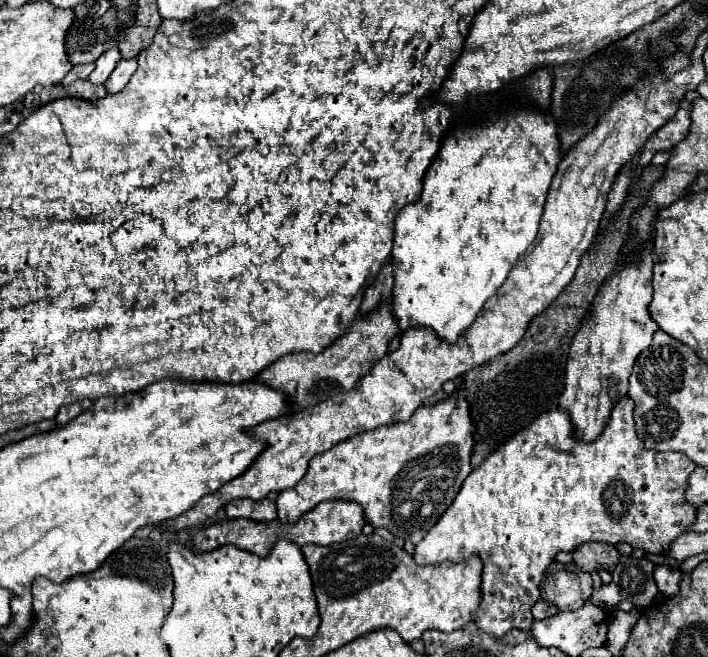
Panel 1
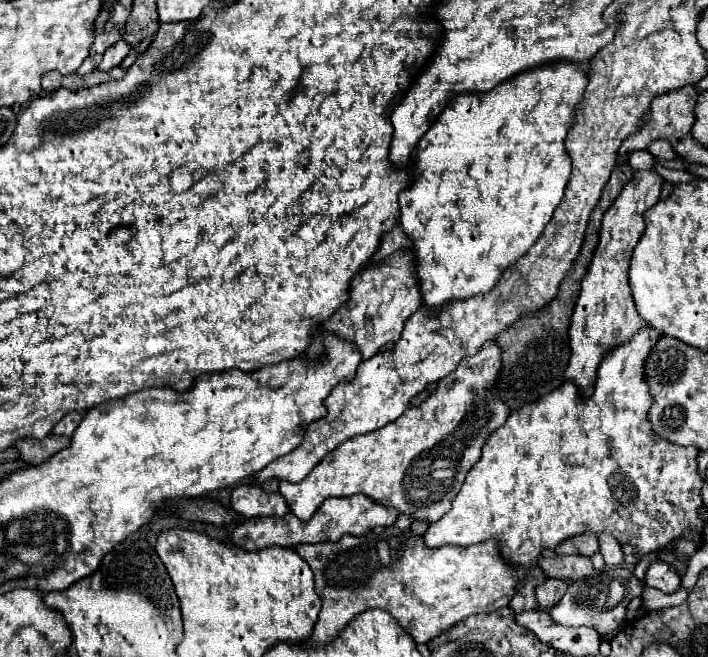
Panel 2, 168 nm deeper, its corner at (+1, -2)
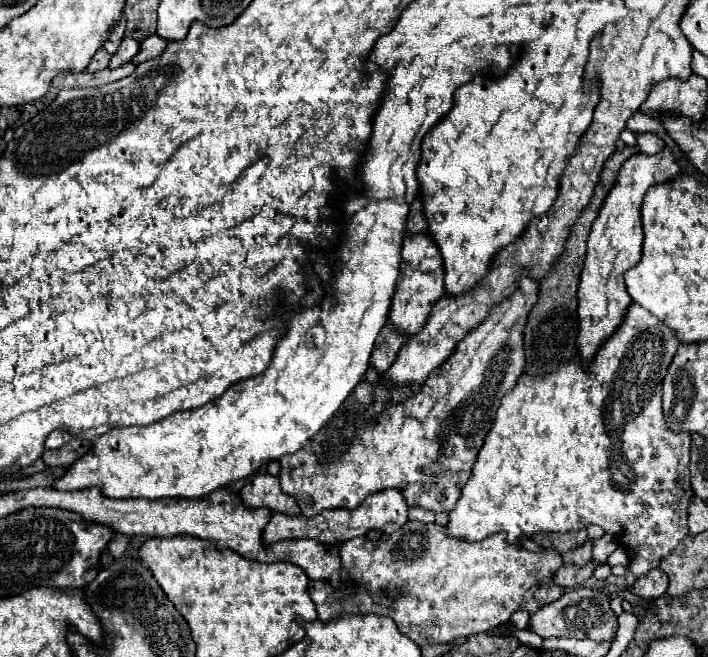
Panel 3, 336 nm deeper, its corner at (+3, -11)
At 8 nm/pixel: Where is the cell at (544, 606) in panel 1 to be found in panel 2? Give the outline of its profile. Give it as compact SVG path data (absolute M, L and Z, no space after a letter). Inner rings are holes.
M547 578L541 586L537 586L537 602L541 610L547 610L547 606L553 606L555 602L559 602L559 598L565 594L567 586L571 582L569 580L559 580L559 578Z

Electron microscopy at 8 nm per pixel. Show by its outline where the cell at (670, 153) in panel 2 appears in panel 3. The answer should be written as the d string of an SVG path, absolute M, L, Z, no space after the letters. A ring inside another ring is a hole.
M641 133L641 135L637 135L637 147L641 153L653 155L653 153L659 153L665 147L665 143L663 143L663 139L659 139L653 133Z

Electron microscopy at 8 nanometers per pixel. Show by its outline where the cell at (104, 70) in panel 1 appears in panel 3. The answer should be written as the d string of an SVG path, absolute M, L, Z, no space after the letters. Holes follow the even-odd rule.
M125 37L123 43L121 43L121 47L117 49L117 53L111 57L109 69L117 69L119 65L129 63L129 61L135 57L137 51L139 51L139 41L135 41L135 39L131 39L131 37Z

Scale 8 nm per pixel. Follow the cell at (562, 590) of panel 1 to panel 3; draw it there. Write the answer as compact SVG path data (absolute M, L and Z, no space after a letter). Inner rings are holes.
M587 541L585 545L573 549L573 551L565 551L561 557L563 557L563 565L585 565L591 561L591 547L593 547L593 541Z

